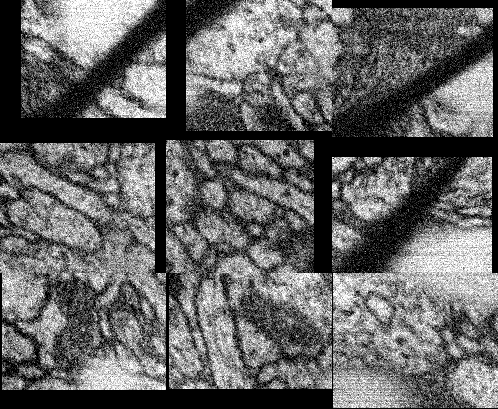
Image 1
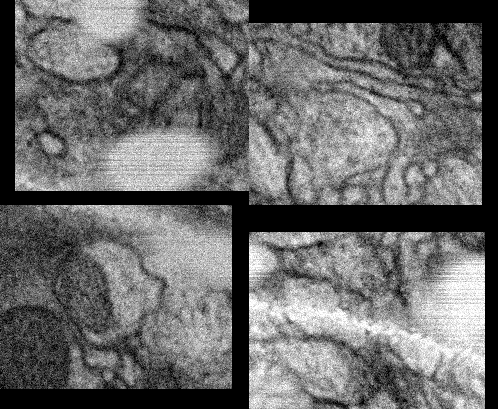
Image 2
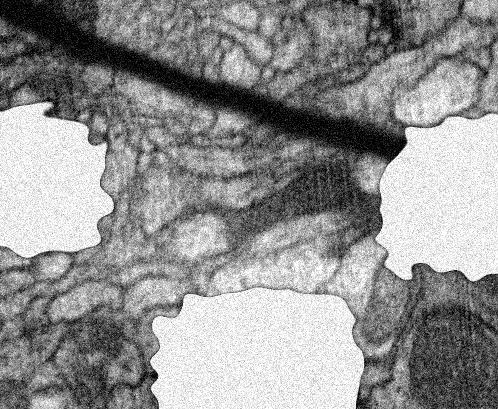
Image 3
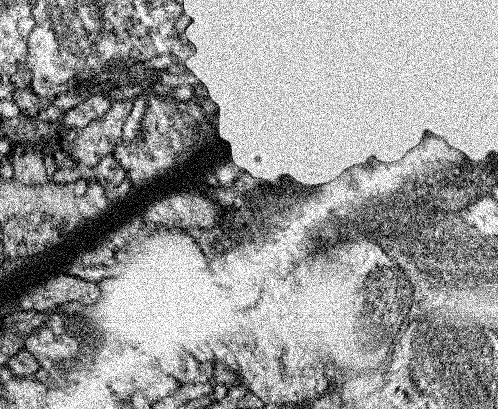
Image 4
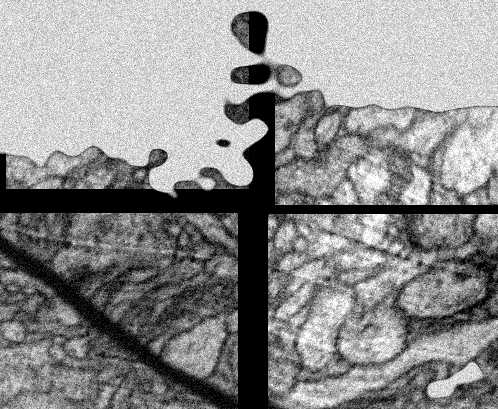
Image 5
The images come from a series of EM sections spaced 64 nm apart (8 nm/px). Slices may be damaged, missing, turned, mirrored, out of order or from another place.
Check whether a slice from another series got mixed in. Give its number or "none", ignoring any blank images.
none

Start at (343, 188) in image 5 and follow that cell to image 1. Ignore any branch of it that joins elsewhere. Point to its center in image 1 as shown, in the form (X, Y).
(127, 361)

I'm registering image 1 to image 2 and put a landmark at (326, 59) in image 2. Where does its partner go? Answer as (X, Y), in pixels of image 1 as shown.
(359, 227)

